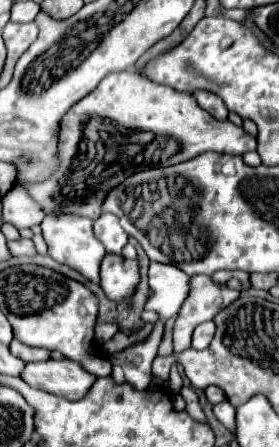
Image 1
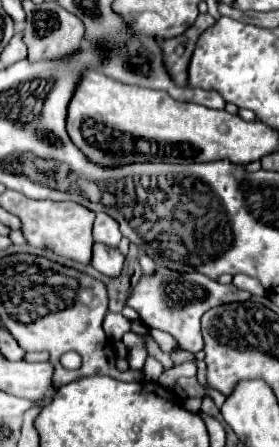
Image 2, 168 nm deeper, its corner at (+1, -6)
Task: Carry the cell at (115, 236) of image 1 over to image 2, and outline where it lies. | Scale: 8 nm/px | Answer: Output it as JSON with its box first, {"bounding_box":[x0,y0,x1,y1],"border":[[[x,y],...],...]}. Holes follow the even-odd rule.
{"bounding_box":[93,212,121,246],"border":[[[97,212],[95,224],[93,224],[93,238],[95,238],[97,242],[101,242],[101,244],[117,246],[117,244],[119,244],[119,240],[121,240],[119,224],[117,224],[109,214]]]}

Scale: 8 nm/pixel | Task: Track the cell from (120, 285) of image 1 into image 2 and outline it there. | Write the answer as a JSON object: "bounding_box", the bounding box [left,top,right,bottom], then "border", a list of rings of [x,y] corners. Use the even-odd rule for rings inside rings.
{"bounding_box":[91,242,125,276],"border":[[[95,242],[91,264],[99,272],[103,272],[107,276],[119,276],[121,274],[121,268],[123,268],[123,260],[125,260],[125,256],[117,248],[103,246],[101,242]]]}

